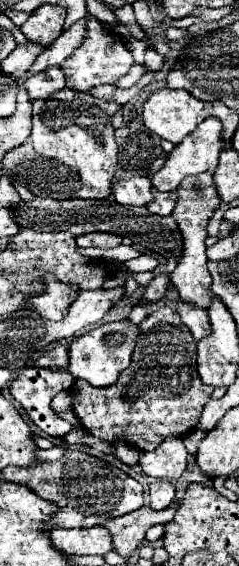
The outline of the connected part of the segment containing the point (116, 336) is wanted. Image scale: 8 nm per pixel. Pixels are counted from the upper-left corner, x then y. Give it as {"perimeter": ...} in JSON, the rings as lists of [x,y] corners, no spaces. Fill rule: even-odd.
{"perimeter":[[[119,320],[119,322],[97,326],[95,330],[73,338],[69,350],[69,372],[75,378],[87,380],[95,388],[107,388],[115,384],[117,378],[121,376],[121,370],[125,370],[125,366],[129,368],[131,364],[135,340],[139,334],[141,330],[137,324],[131,324],[129,320]]]}

